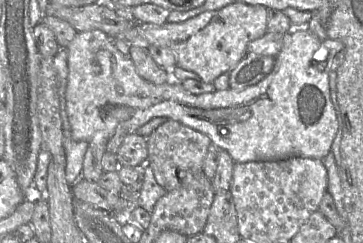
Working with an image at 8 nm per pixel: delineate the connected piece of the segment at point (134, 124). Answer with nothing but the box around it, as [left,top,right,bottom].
[65,27,339,162]

